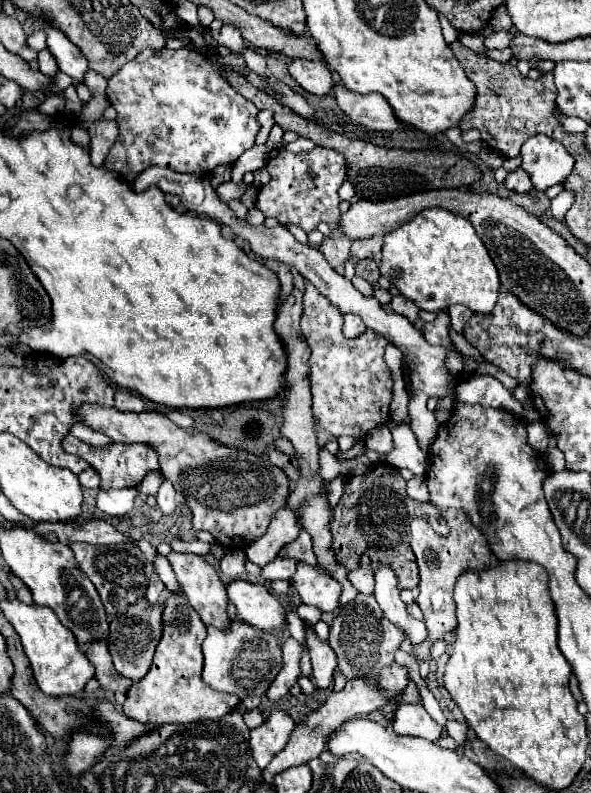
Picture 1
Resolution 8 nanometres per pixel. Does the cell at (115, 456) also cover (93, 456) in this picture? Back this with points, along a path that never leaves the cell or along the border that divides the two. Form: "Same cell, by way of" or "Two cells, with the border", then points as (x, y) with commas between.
Same cell, by way of (104, 453)

